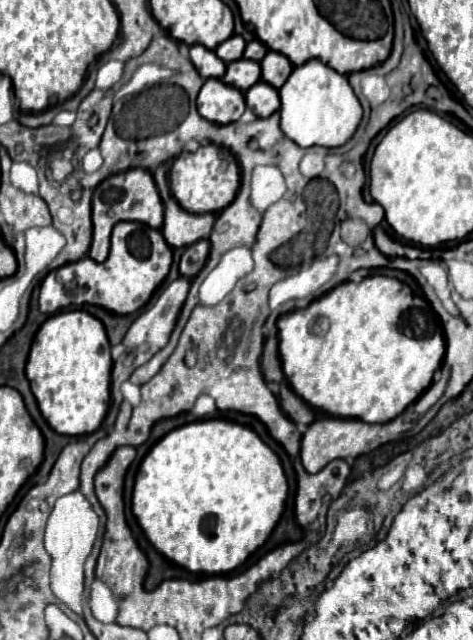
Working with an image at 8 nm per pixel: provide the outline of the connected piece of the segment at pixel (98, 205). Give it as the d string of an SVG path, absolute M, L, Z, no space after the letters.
M131 168L103 180L93 192L93 242L89 256L95 262L105 262L109 256L111 230L121 220L139 220L151 228L161 228L163 222L163 200L155 186L153 174L145 168Z

